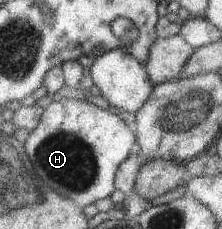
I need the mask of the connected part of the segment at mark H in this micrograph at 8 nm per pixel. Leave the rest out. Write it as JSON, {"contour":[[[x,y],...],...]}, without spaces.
{"contour":[[[58,98],[44,110],[41,123],[25,142],[40,178],[82,208],[112,196],[120,165],[137,151],[137,135],[130,126],[117,116],[118,111],[98,108],[86,98]]]}

